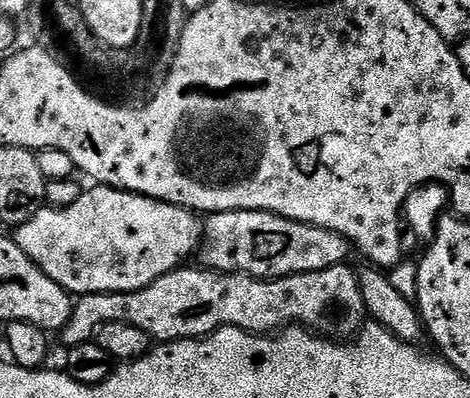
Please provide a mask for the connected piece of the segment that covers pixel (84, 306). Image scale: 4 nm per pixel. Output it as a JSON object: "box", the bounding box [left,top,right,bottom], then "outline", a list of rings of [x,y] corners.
{"box":[58,263,366,349],"outline":[[[347,263],[338,266],[330,266],[326,270],[318,270],[317,272],[303,272],[302,274],[293,274],[292,276],[280,276],[276,280],[257,280],[255,276],[246,276],[242,272],[214,272],[203,266],[195,266],[196,268],[188,268],[189,266],[181,266],[175,268],[170,274],[162,274],[162,278],[158,278],[154,282],[150,282],[150,286],[146,286],[137,292],[99,292],[98,294],[90,294],[89,296],[79,297],[72,305],[72,313],[70,314],[70,322],[66,322],[66,326],[60,329],[58,339],[64,343],[65,349],[74,346],[82,346],[89,343],[95,337],[98,329],[103,324],[110,322],[126,322],[130,326],[138,326],[138,330],[142,330],[156,342],[167,342],[170,340],[195,340],[210,336],[219,328],[241,328],[244,332],[253,334],[272,334],[277,330],[283,329],[285,326],[303,326],[325,338],[352,338],[356,333],[364,327],[366,323],[366,313],[364,303],[362,302],[362,290],[360,289],[360,278],[357,269],[348,268]]]}

